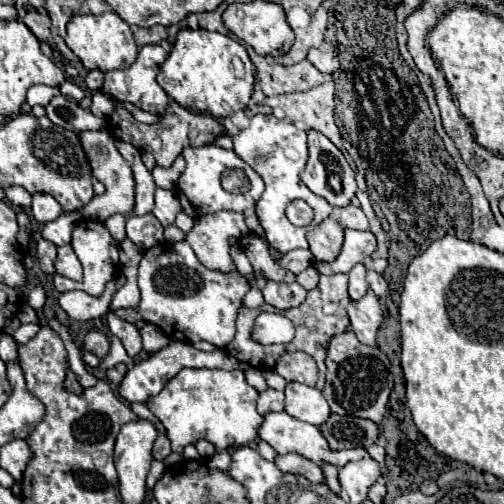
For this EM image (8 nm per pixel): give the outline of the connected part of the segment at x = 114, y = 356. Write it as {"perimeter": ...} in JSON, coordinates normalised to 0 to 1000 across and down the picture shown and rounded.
{"perimeter":[[[222,667],[222,690],[218,690],[218,698],[214,698],[214,706],[206,706],[202,714],[198,714],[198,734],[214,734],[214,730],[226,730],[230,722],[238,722],[238,718],[262,718],[262,710],[254,710],[254,702],[246,698],[246,687],[238,683],[238,675],[230,671],[230,667]]]}

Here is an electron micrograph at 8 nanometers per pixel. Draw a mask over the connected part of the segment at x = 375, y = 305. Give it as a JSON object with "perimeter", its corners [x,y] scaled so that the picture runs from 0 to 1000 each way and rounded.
{"perimeter":[[[730,575],[718,595],[694,599],[687,615],[698,639],[698,659],[710,667],[710,675],[718,683],[746,687],[746,659],[758,643],[758,611],[746,583]]]}

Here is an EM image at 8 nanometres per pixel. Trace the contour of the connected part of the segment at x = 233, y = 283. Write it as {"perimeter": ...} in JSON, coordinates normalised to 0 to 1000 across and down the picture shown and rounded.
{"perimeter":[[[321,480],[282,504],[274,532],[274,567],[282,579],[270,611],[234,611],[230,627],[250,639],[298,639],[321,651],[341,675],[361,679],[421,679],[437,690],[468,663],[468,627],[484,583],[500,571],[476,540],[429,540],[405,532],[373,480]]]}

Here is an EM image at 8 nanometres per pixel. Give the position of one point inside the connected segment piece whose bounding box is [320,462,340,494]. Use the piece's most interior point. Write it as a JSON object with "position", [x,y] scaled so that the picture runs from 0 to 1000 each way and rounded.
{"position":[655,935]}

